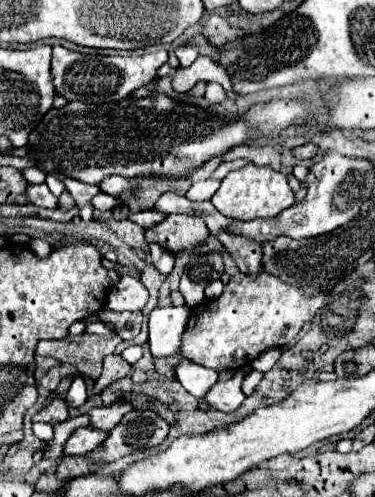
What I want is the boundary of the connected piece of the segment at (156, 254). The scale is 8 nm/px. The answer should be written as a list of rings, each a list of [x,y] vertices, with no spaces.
[[[151,244],[151,246],[149,246],[149,254],[151,254],[151,260],[153,260],[153,266],[155,266],[161,274],[167,276],[167,274],[173,270],[175,258],[169,256],[169,252],[157,248],[157,244]]]

